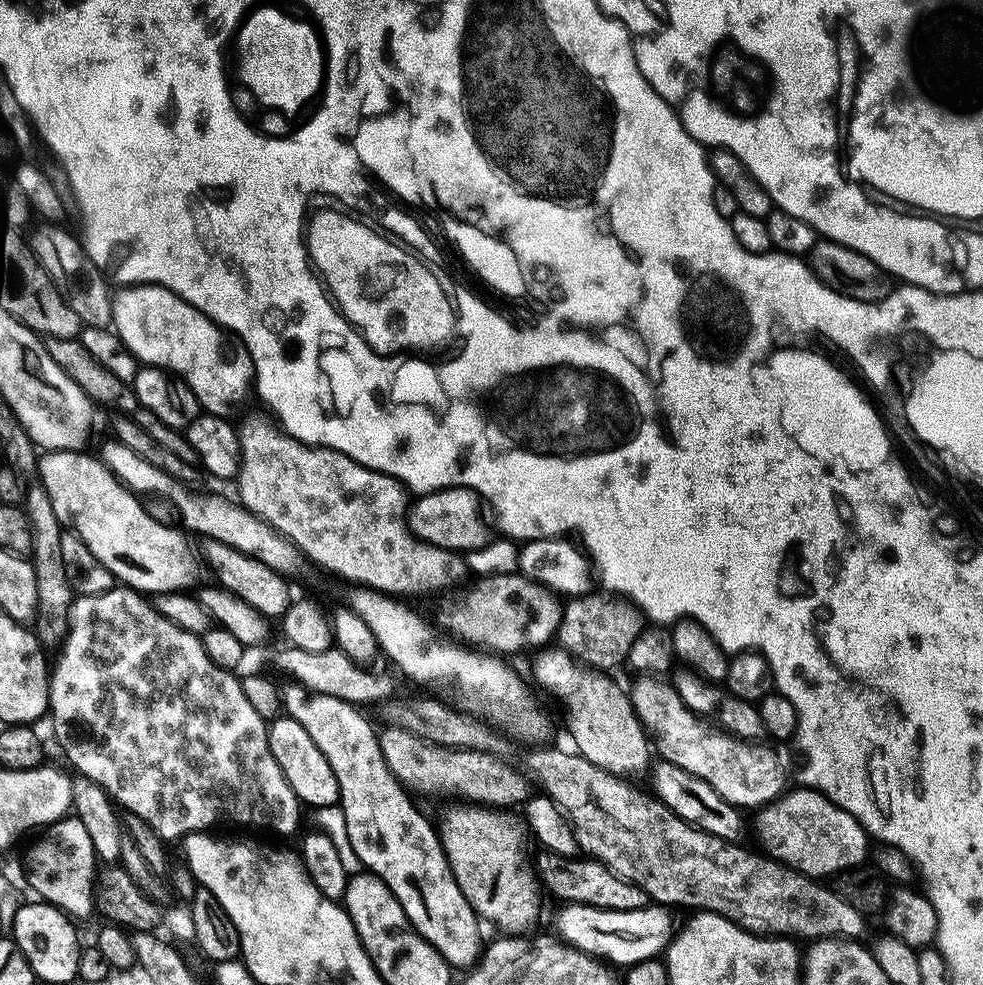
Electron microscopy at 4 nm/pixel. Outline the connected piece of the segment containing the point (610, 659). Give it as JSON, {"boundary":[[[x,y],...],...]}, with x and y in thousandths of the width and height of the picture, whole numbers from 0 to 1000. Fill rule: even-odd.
{"boundary":[[[602,604],[587,605],[579,608],[573,614],[570,622],[570,635],[566,640],[564,650],[569,657],[579,662],[591,674],[607,680],[623,680],[619,678],[627,678],[630,674],[634,675],[638,671],[641,664],[641,656],[645,656],[645,648],[649,648],[649,644],[653,641],[653,632],[651,634],[653,622],[646,613],[634,607],[628,607],[626,604]]]}

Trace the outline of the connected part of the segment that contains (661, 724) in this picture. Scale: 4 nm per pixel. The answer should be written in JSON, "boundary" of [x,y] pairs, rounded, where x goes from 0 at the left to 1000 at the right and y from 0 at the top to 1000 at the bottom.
{"boundary":[[[651,688],[648,691],[641,698],[643,718],[655,742],[665,752],[666,762],[668,759],[674,771],[714,790],[714,794],[722,794],[739,814],[754,822],[772,822],[798,807],[798,780],[783,760],[776,759],[776,754],[751,751],[717,728],[709,727],[696,716],[694,709],[690,709],[687,697],[674,689]]]}

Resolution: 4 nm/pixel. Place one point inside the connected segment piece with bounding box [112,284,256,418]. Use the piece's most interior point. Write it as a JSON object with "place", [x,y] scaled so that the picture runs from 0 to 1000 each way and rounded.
{"place":[164,334]}

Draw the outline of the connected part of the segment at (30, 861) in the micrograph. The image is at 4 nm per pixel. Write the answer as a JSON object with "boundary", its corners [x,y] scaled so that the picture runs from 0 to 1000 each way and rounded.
{"boundary":[[[68,828],[62,832],[58,832],[48,840],[45,853],[35,858],[26,869],[26,879],[28,881],[28,897],[39,908],[46,917],[51,917],[59,922],[64,923],[70,928],[75,924],[79,926],[79,934],[87,934],[91,929],[98,924],[98,897],[96,899],[96,891],[100,889],[100,881],[98,885],[98,877],[100,878],[100,870],[95,859],[94,851],[78,828]]]}

